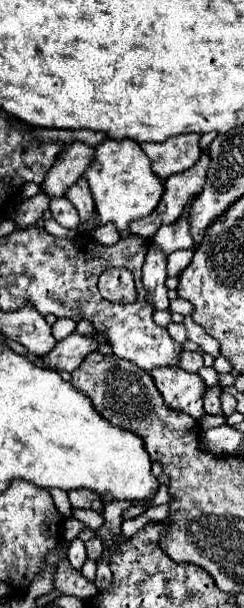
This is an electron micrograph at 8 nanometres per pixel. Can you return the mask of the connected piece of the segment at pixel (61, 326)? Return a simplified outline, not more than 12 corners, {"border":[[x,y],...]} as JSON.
{"border":[[67,318],[53,324],[53,336],[57,340],[75,332],[75,320]]}

